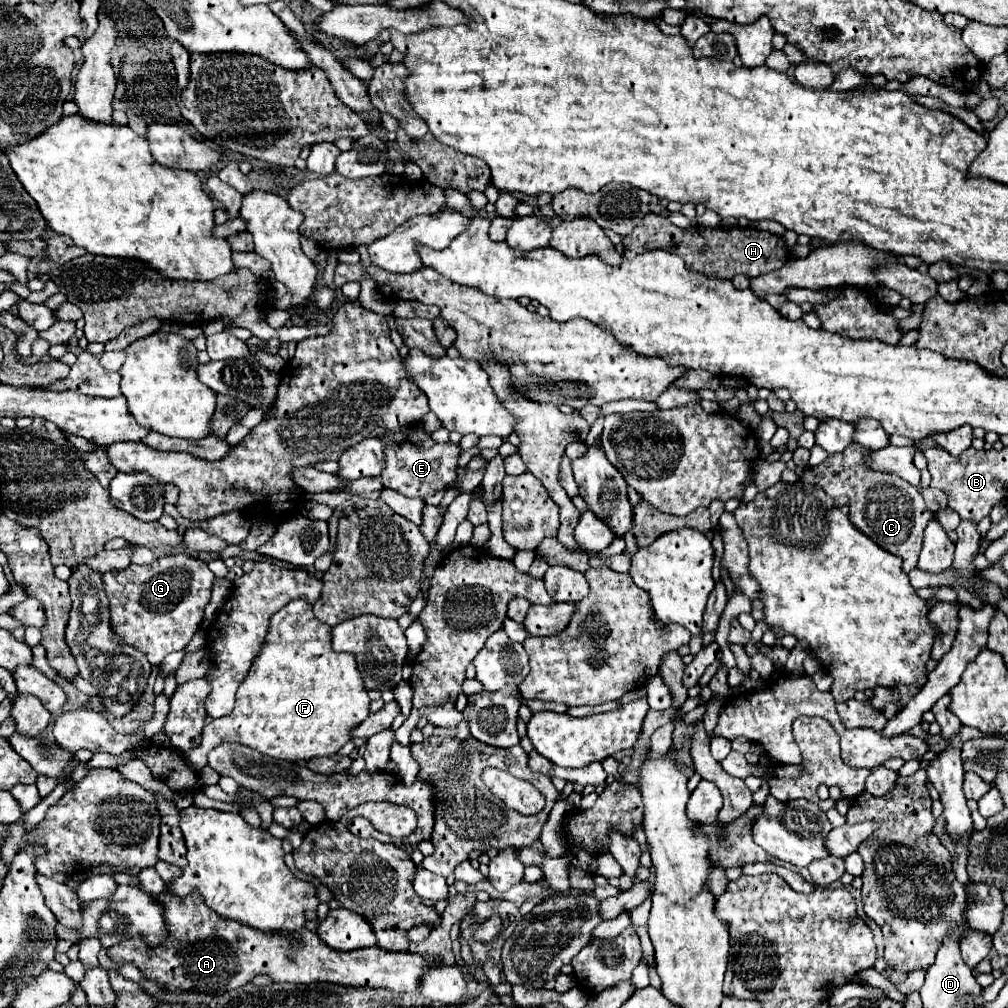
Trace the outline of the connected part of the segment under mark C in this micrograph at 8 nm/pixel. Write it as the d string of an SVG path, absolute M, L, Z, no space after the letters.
M853 443L843 453L829 455L821 465L807 467L799 481L805 485L821 487L833 499L835 507L847 503L851 523L871 541L875 541L881 549L899 555L903 559L903 571L909 573L917 565L923 545L923 531L933 519L933 513L927 509L923 495L917 491L917 487L893 473L881 473L871 469L865 461L869 455L871 449Z

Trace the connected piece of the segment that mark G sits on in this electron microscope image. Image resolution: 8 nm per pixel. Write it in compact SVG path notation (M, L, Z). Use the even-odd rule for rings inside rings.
M171 555L149 565L127 565L121 571L103 573L113 633L123 643L145 653L151 667L159 667L169 653L181 651L199 629L203 609L211 599L213 579L215 575L207 563L187 559L185 555Z

